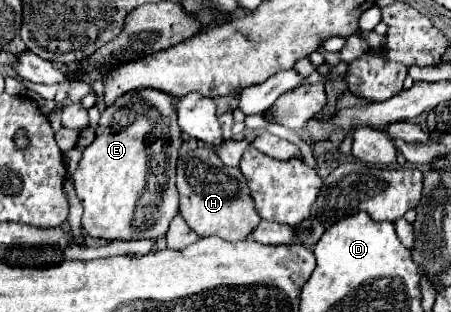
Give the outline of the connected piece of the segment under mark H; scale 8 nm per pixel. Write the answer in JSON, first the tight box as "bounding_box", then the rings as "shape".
{"bounding_box":[178,148,260,242],"shape":[[[198,148],[178,160],[178,192],[180,214],[196,230],[198,236],[218,236],[228,242],[246,240],[260,224],[254,200],[248,192],[248,184],[240,168],[232,168],[220,162],[210,148]]]}

